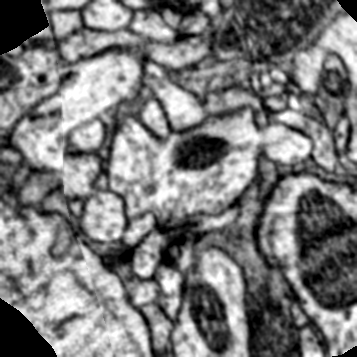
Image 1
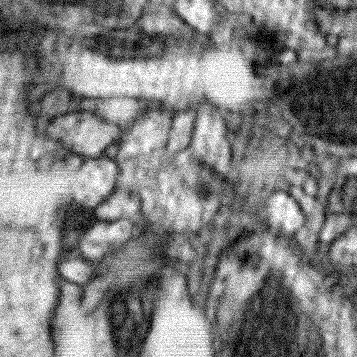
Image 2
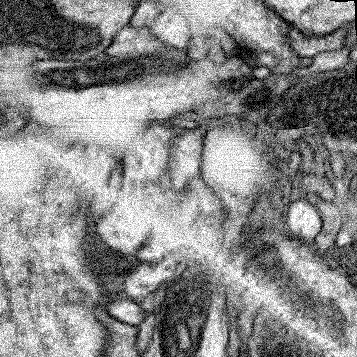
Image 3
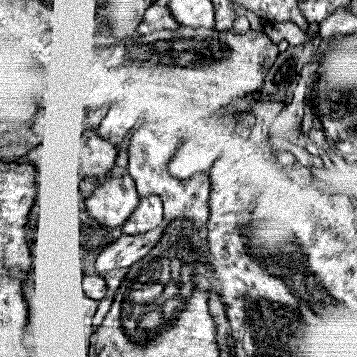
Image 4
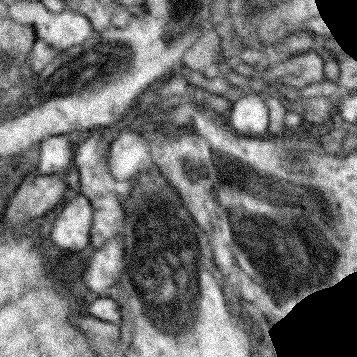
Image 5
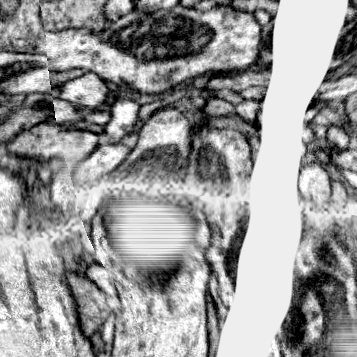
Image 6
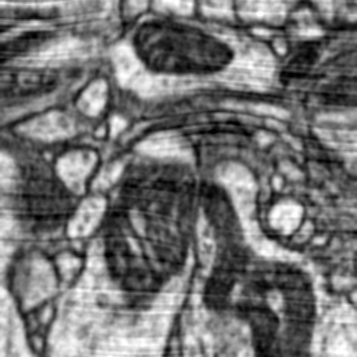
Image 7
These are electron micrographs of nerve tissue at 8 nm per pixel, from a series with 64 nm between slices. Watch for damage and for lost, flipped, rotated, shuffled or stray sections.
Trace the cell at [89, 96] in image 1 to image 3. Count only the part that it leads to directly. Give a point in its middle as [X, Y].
[153, 86]

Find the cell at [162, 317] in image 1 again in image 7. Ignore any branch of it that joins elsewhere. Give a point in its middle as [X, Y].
[35, 280]

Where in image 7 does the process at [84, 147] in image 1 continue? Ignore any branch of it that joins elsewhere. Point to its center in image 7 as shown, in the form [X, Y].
[92, 100]

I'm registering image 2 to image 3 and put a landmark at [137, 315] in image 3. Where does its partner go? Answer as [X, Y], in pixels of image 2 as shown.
[83, 275]

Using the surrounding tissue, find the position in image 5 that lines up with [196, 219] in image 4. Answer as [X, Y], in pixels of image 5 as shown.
[167, 203]

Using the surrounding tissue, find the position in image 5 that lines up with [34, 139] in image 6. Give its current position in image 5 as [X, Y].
[22, 209]

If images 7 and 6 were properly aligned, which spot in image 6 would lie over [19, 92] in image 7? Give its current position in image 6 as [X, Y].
[5, 112]

